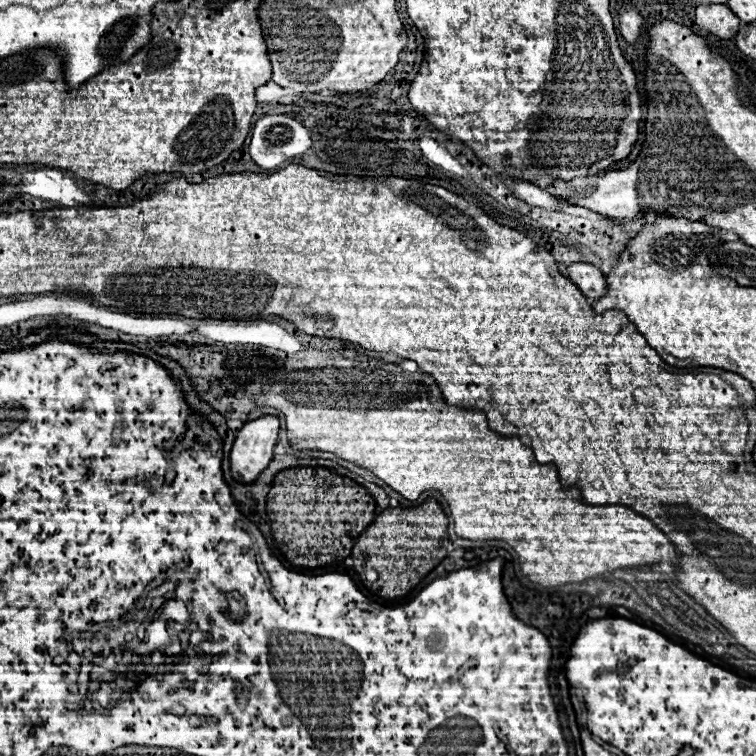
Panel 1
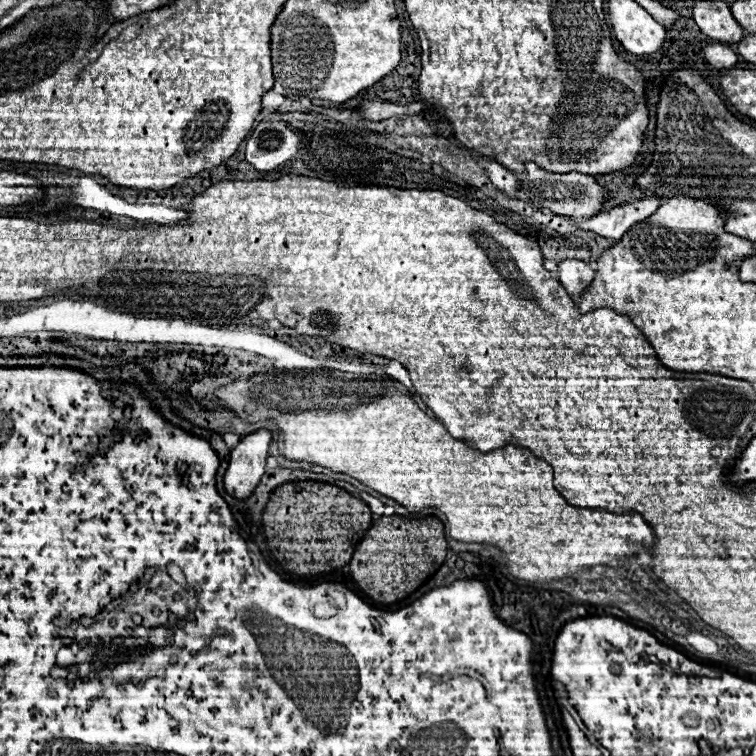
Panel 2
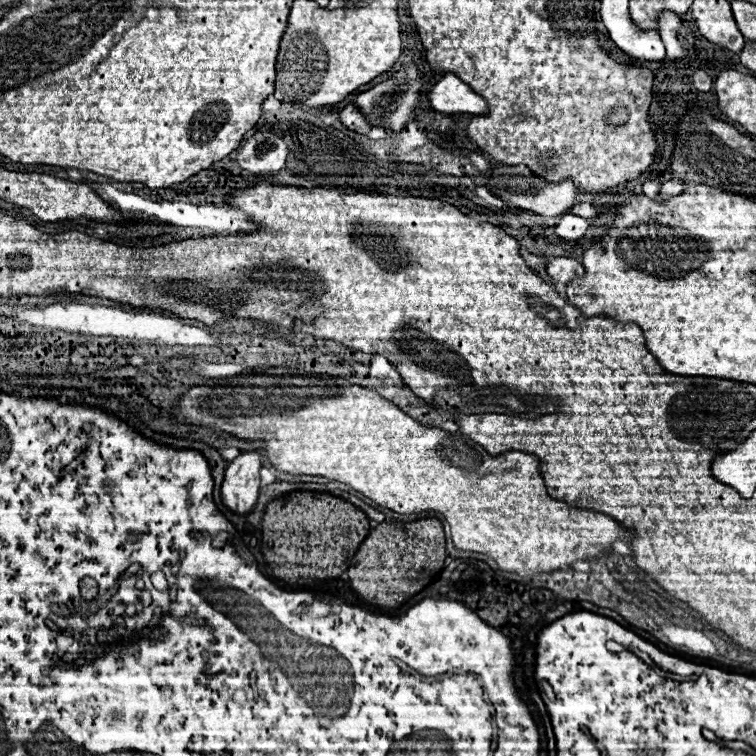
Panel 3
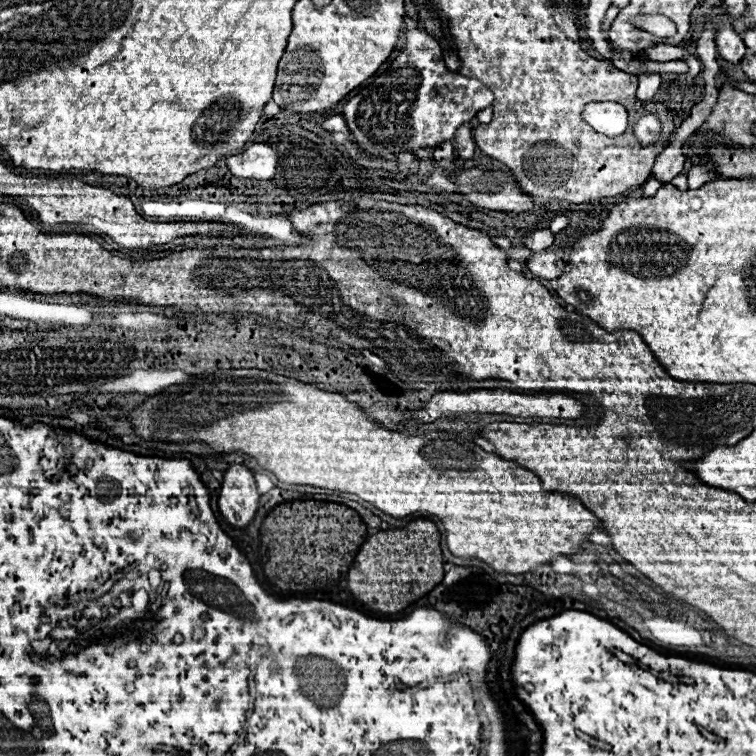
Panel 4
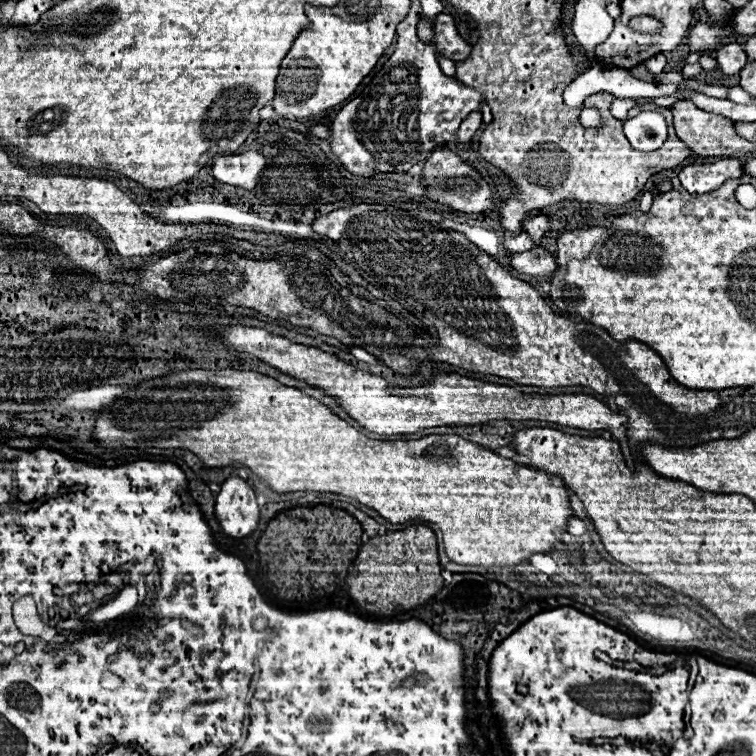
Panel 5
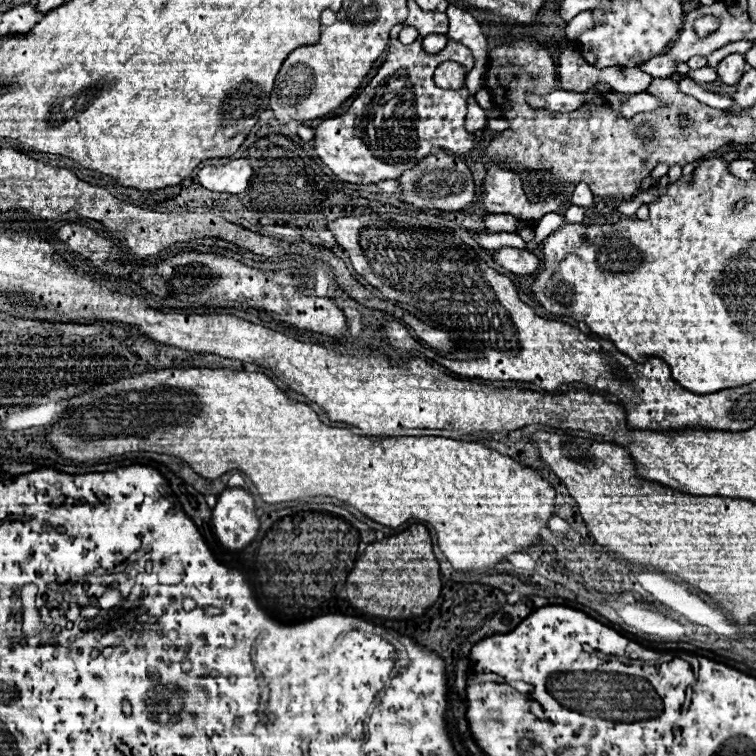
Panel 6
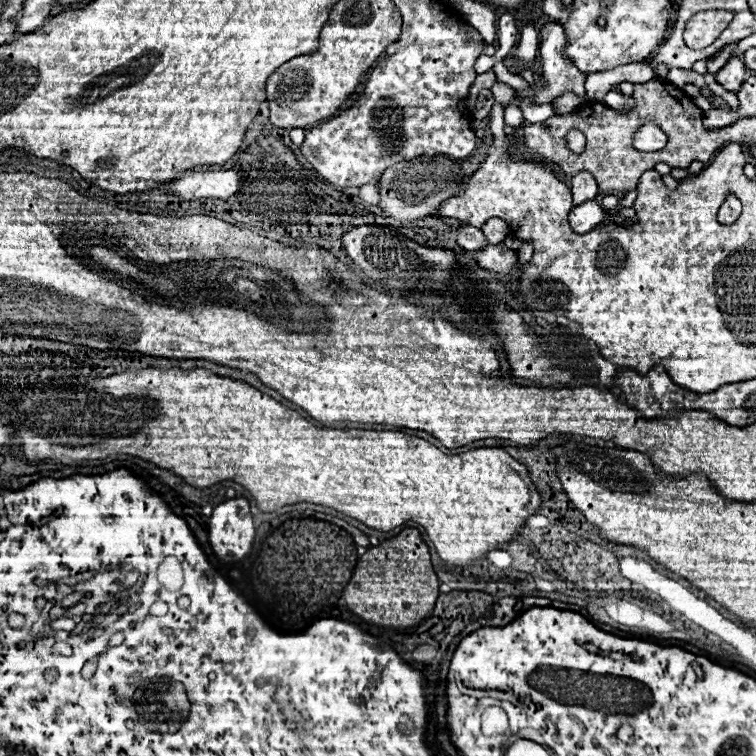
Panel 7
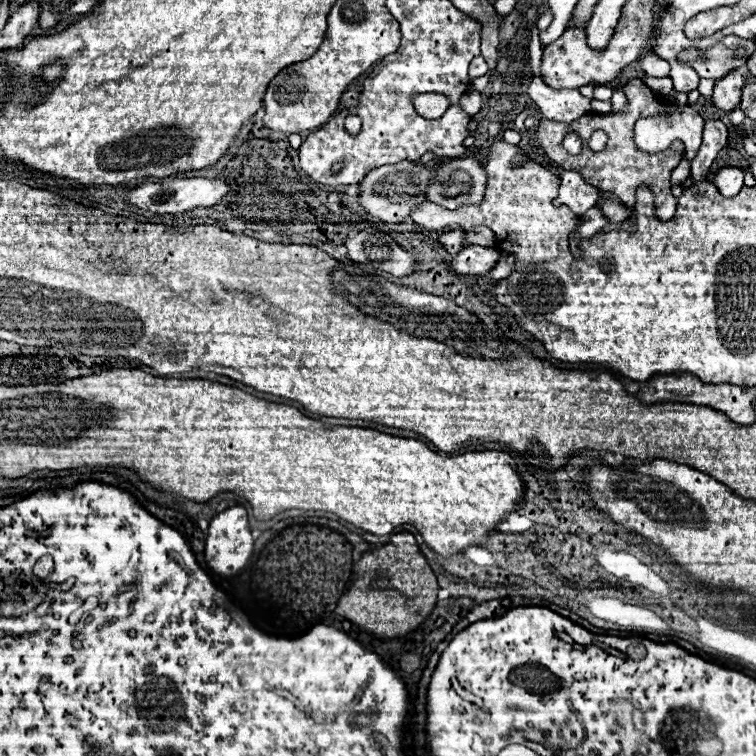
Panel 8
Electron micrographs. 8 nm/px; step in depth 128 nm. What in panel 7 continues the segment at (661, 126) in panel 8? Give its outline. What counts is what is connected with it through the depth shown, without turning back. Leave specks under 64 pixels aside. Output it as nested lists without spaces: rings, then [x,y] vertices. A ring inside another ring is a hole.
[[[644,124],[634,136],[634,148],[642,152],[656,152],[666,144],[666,134],[656,124]]]

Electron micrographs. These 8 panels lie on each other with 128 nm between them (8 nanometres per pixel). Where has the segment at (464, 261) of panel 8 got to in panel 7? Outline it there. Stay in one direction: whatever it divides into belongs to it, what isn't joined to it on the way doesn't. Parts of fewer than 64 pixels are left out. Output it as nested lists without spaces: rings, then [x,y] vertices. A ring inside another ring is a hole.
[[[504,244],[484,246],[476,254],[476,260],[478,260],[480,268],[484,268],[484,270],[494,270],[494,272],[502,272],[502,274],[512,274],[514,270],[518,270],[518,266],[516,266],[518,252],[506,248]]]

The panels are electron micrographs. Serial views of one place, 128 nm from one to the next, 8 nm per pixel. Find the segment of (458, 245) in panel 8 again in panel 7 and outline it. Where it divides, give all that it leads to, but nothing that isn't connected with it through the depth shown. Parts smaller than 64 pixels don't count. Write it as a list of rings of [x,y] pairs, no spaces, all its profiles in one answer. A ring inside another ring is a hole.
[[[464,226],[458,230],[458,244],[470,252],[478,252],[480,248],[484,248],[488,244],[486,236],[482,234],[480,228],[474,228],[474,226]]]

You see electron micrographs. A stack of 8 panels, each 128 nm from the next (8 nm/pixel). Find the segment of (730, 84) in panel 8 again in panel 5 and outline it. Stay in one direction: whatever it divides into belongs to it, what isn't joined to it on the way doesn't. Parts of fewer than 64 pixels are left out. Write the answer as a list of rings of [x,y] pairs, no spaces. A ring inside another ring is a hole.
[[[730,42],[730,44],[722,44],[718,48],[716,60],[718,60],[718,66],[724,70],[724,74],[732,76],[732,74],[738,74],[746,66],[748,56],[746,56],[742,44]]]

